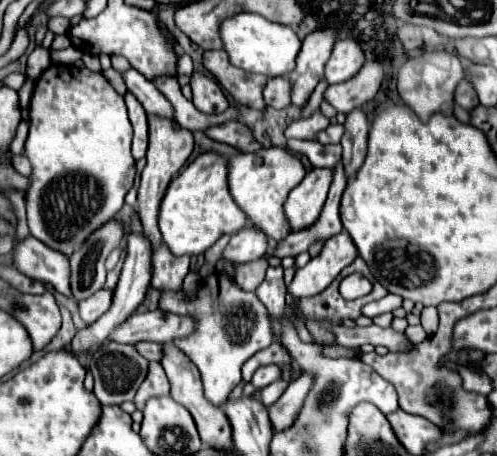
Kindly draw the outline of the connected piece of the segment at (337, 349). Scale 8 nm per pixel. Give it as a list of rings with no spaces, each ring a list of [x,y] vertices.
[[[339,344],[328,346],[323,349],[323,354],[330,358],[354,358],[355,356],[361,356],[363,352],[361,352],[360,348],[345,348]]]

